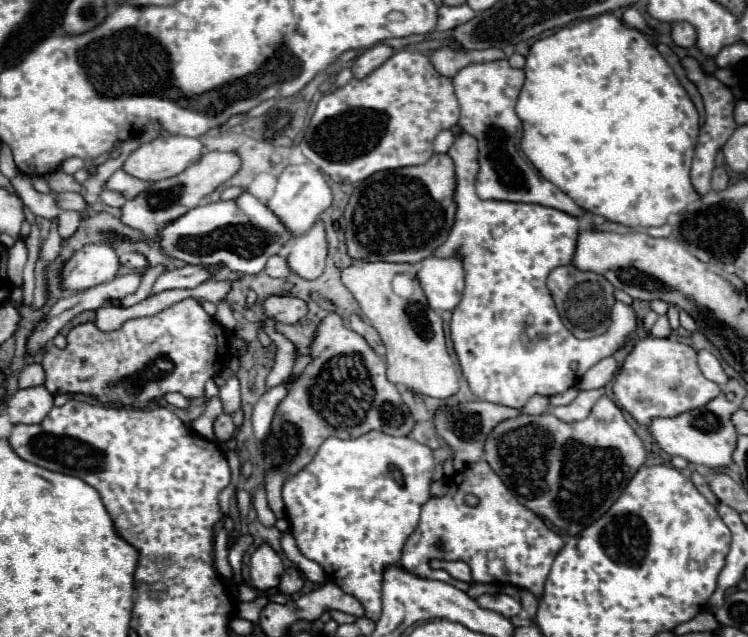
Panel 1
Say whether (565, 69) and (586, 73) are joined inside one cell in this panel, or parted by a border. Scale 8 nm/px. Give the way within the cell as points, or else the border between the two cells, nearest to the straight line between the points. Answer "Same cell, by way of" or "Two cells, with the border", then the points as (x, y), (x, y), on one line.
Same cell, by way of (576, 70)

